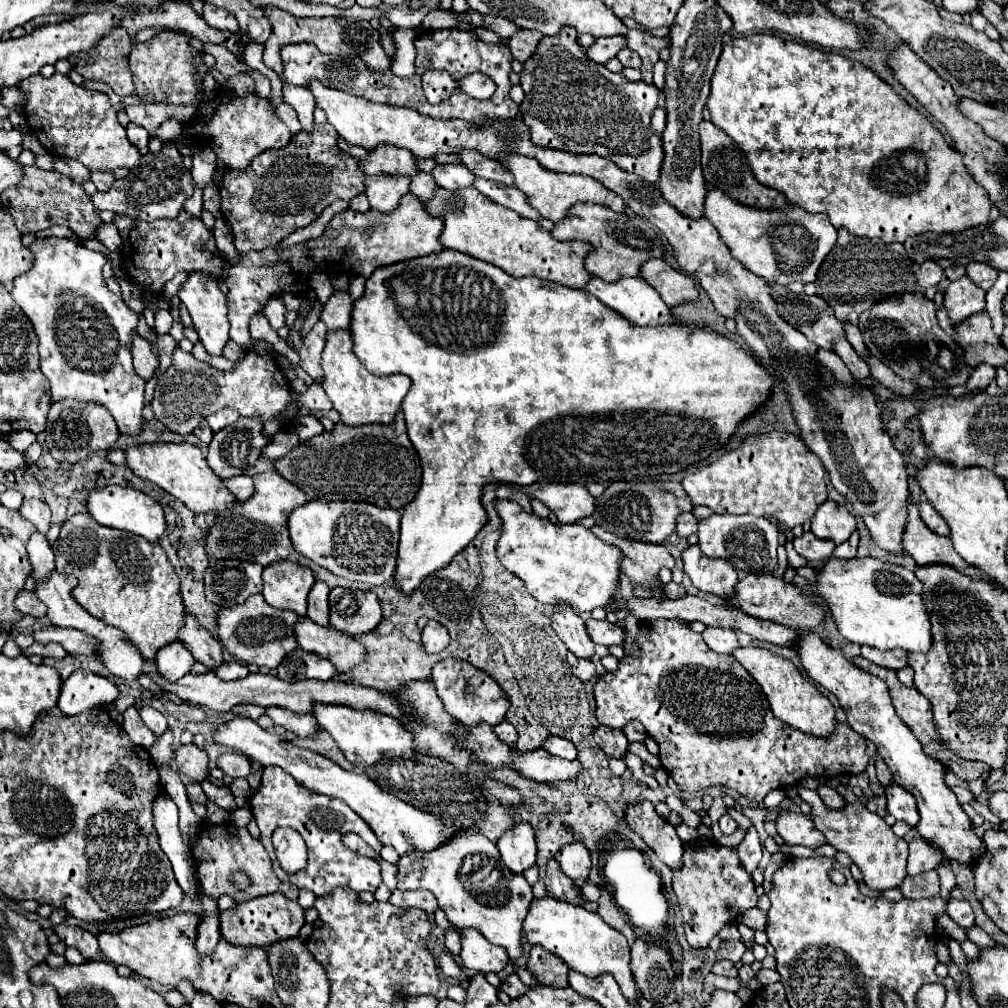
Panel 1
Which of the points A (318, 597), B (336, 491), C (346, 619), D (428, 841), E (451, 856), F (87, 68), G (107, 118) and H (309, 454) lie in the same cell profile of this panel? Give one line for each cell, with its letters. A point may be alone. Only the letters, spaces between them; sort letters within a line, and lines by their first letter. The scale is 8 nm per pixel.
A
B H
C
D
E
F
G

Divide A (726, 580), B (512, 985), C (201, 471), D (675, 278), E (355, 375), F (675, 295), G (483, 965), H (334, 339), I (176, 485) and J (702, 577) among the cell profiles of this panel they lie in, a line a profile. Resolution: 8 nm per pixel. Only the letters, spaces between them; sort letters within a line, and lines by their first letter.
A J
B
C I
D F
E H
G

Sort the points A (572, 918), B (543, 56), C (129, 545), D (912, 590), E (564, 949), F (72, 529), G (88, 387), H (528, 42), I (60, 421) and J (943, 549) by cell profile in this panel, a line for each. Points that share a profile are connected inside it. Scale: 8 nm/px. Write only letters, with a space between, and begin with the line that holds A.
A E
B
C F
D
G
H
I
J

